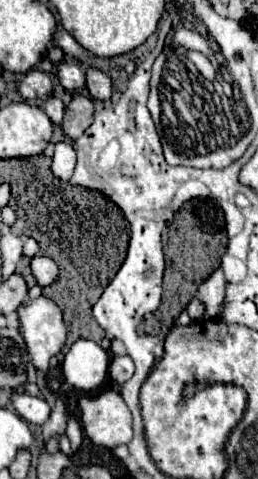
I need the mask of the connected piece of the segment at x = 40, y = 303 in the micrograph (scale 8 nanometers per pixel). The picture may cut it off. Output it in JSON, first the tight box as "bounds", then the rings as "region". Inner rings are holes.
{"bounds":[19,295,67,375],"region":[[[41,295],[39,299],[19,307],[19,321],[31,363],[41,375],[45,375],[49,369],[49,359],[57,355],[65,343],[67,331],[61,309],[55,301]]]}

